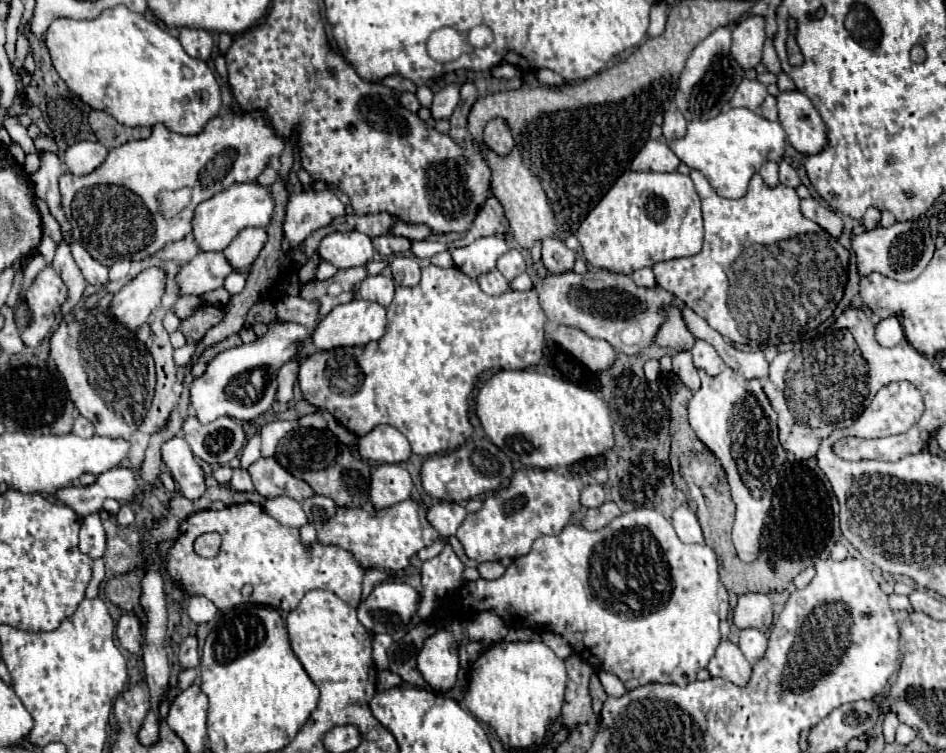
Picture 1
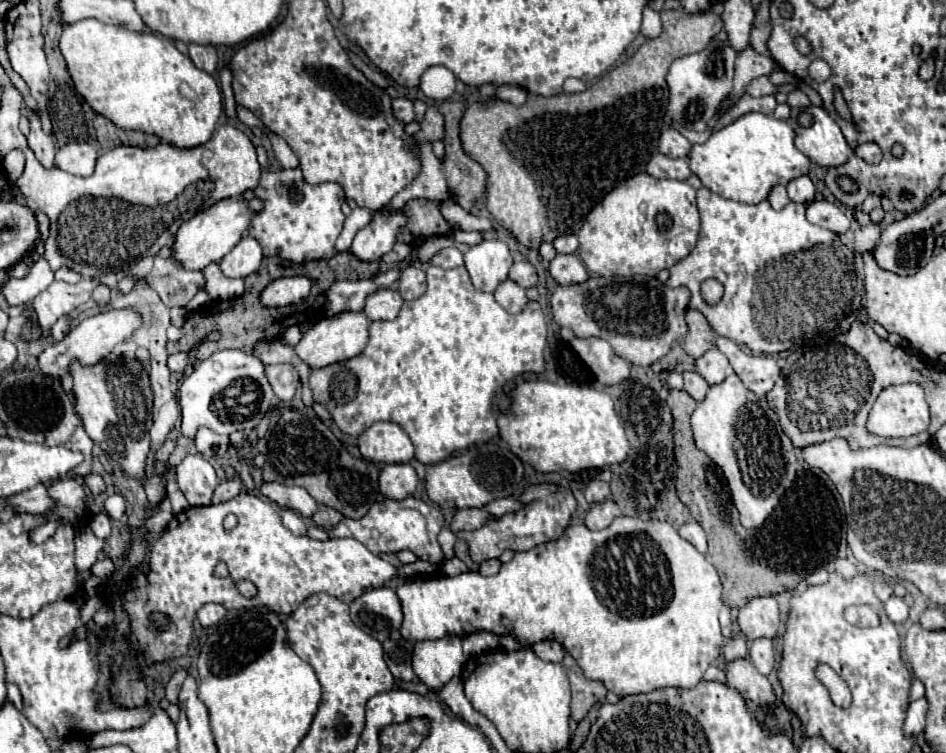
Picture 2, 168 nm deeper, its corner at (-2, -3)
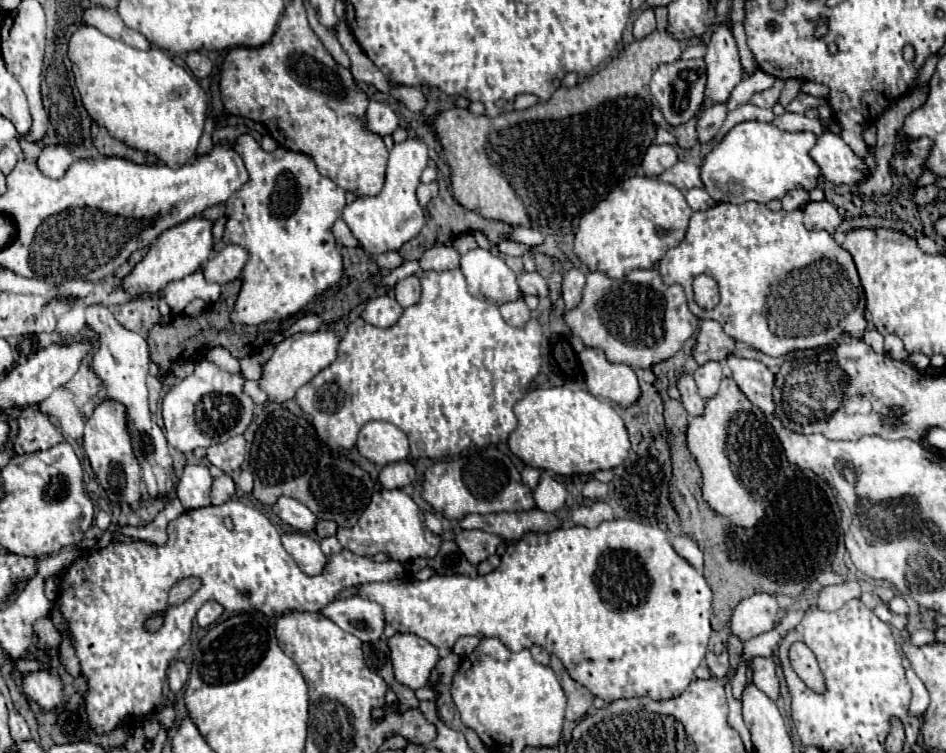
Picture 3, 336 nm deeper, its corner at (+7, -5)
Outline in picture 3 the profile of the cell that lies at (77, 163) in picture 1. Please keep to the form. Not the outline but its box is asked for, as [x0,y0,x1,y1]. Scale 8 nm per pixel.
[38,144,74,178]

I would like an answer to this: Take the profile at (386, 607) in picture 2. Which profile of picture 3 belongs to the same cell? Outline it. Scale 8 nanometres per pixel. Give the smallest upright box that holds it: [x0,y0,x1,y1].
[322,594,384,642]

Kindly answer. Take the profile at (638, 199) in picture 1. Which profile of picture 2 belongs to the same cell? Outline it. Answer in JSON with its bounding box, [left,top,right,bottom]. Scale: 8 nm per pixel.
[579,174,699,276]

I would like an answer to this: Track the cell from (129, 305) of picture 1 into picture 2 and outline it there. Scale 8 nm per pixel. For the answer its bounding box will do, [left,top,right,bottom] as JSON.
[37,310,141,380]

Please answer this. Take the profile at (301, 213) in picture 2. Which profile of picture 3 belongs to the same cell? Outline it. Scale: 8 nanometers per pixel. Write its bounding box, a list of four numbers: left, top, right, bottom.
[224,136,346,324]

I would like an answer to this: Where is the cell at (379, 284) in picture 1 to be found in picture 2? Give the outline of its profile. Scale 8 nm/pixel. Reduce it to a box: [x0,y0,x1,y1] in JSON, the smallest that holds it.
[365,288,403,320]

